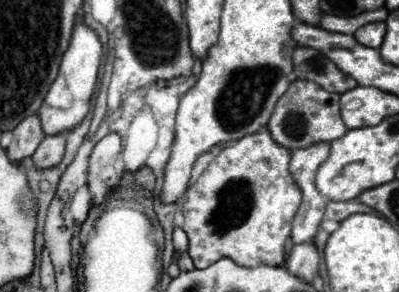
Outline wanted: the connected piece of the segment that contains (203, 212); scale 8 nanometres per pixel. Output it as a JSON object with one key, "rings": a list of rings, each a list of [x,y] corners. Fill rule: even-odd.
{"rings":[[[256,132],[224,148],[202,172],[194,186],[188,188],[184,202],[184,226],[188,236],[188,254],[196,268],[208,268],[220,258],[230,258],[240,266],[254,268],[260,264],[280,266],[284,262],[284,244],[290,236],[294,214],[300,206],[302,192],[288,172],[290,152],[276,144],[268,132]]]}

